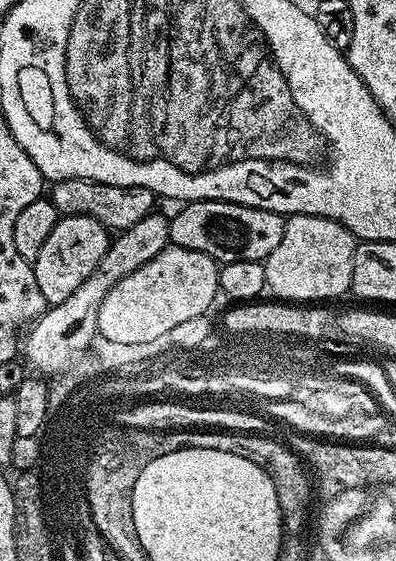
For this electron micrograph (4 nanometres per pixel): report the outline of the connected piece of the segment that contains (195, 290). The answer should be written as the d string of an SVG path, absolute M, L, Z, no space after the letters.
M169 246L157 254L141 270L133 270L109 294L105 294L105 302L101 302L97 314L98 335L109 342L135 342L140 346L151 346L155 338L167 336L173 326L181 326L181 322L189 322L189 318L197 318L208 311L207 307L214 302L219 291L220 265L213 258L201 254L197 250L185 250Z

